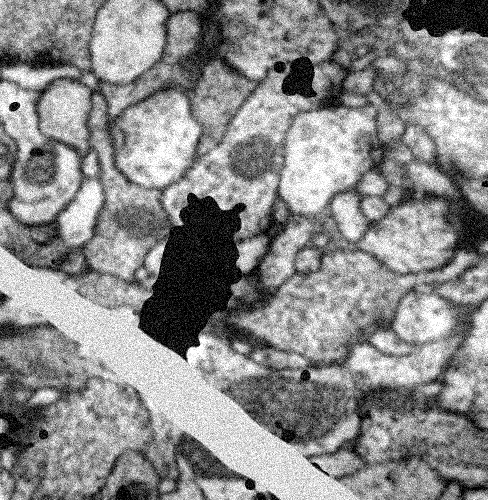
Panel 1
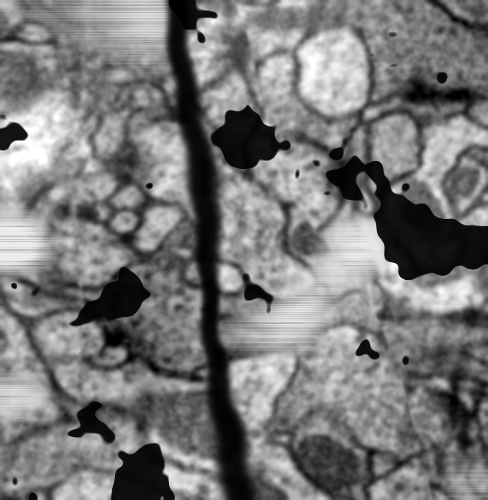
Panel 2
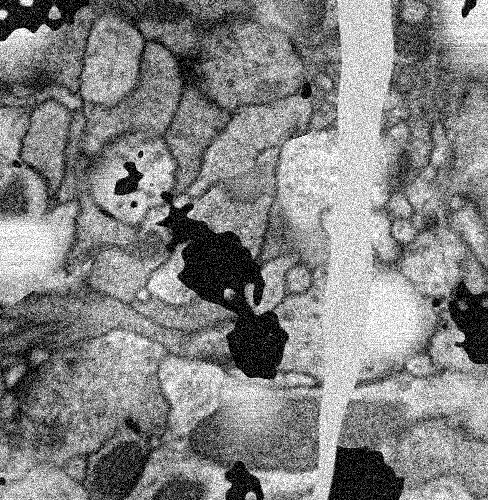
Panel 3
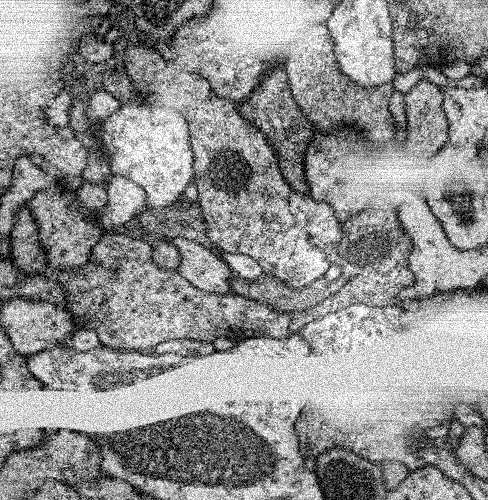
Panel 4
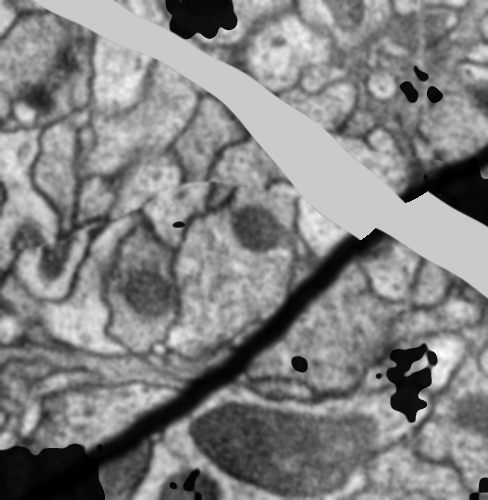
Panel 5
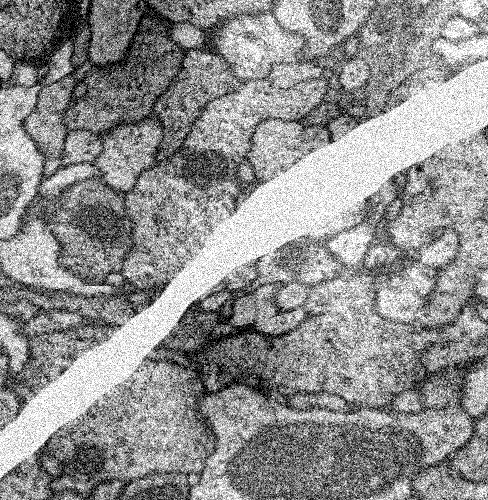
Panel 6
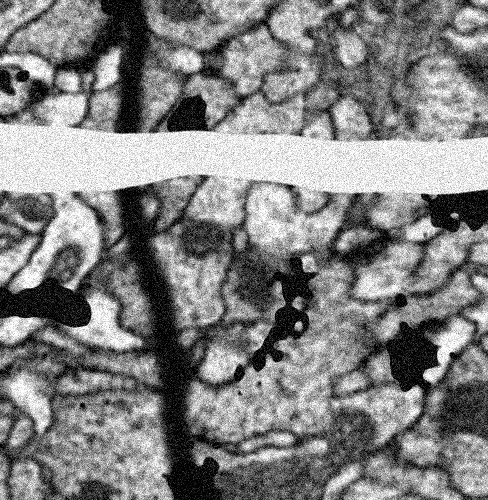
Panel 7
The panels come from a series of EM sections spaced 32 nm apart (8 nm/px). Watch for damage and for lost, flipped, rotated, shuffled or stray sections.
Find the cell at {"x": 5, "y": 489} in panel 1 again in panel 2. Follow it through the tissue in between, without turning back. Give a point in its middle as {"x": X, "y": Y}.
{"x": 478, "y": 478}

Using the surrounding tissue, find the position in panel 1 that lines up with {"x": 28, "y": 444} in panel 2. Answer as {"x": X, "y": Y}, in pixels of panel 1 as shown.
{"x": 465, "y": 432}

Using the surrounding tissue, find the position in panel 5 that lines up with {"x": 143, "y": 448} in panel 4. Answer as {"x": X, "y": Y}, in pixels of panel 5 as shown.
{"x": 321, "y": 464}

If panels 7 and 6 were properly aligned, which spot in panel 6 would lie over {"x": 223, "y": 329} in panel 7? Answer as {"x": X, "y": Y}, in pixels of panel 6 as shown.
{"x": 253, "y": 290}

